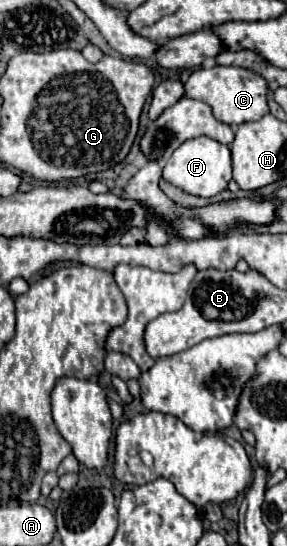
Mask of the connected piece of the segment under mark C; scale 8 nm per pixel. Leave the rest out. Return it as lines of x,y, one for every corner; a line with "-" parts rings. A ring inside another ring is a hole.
215,65
211,69
197,69
189,75
189,79
185,83
185,97
207,103
213,109
215,119
219,119
221,123
227,123
231,127
237,127
247,121
257,121
265,113
269,113
267,91
269,91
267,81
261,75
257,75
249,69
221,67
221,65

